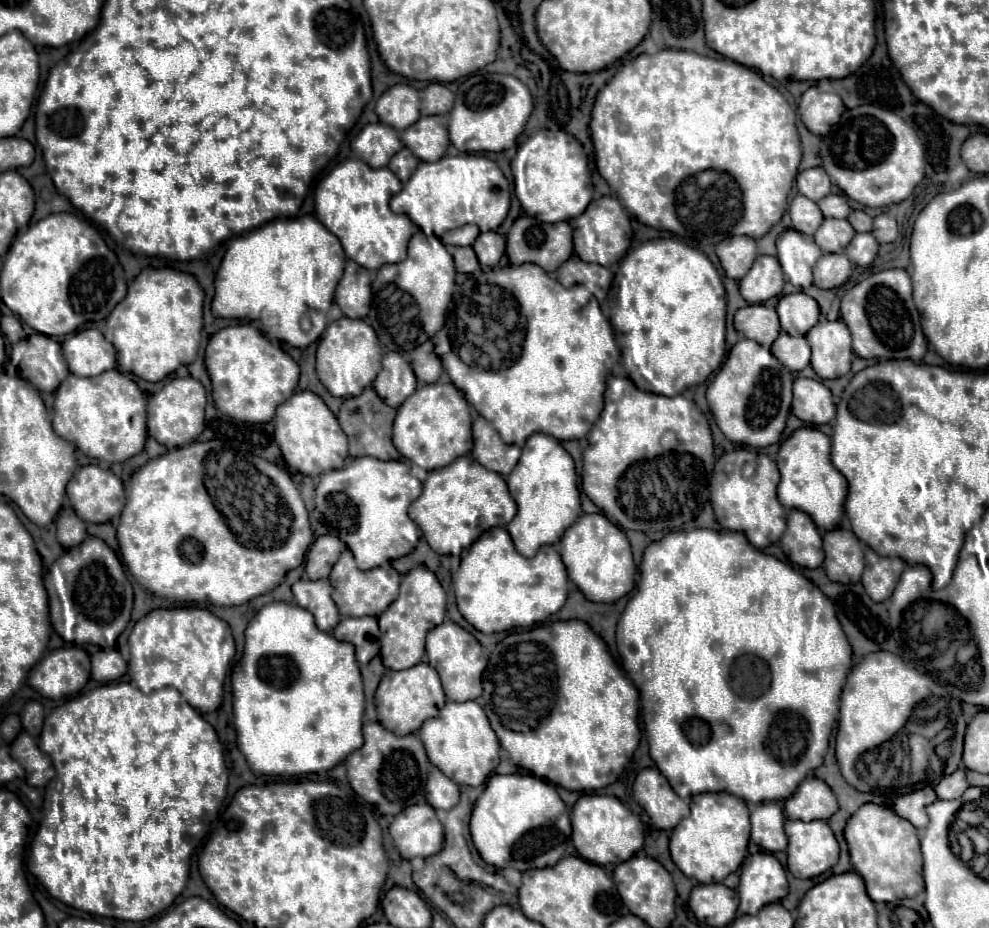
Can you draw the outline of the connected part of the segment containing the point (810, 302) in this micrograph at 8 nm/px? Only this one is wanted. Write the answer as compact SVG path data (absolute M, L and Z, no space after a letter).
M805 293L783 295L777 305L781 329L789 335L805 335L819 319L819 305Z

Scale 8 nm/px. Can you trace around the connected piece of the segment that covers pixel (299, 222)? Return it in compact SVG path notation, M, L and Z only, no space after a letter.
M317 217L269 221L227 243L215 277L213 313L217 317L251 319L267 337L305 349L327 327L327 311L343 267L345 251L341 241Z

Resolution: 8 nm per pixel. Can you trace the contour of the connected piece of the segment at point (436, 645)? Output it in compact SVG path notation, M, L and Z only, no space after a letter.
M445 621L443 625L431 629L431 633L427 633L427 657L429 657L429 665L437 669L449 701L469 701L481 697L483 693L481 677L483 671L487 669L487 659L479 641L463 627Z

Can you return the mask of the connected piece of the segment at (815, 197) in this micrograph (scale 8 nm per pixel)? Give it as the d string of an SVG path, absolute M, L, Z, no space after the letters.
M821 167L805 169L797 175L797 189L811 201L819 201L831 193L831 179Z

